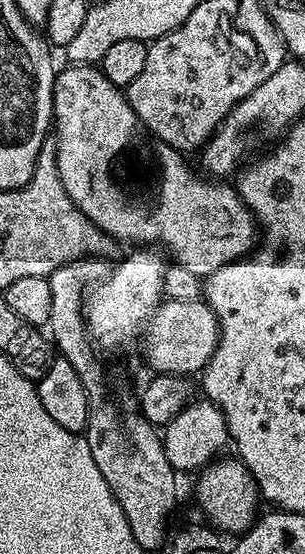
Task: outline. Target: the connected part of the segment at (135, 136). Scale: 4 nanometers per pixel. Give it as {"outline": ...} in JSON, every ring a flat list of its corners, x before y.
{"outline":[[69,64,66,67,53,80,51,126,57,143,59,180,63,180,67,196,71,196,87,220,121,244,134,242,132,245,137,248,166,246,173,253,172,261,176,265,195,272,202,280,211,272,238,262,254,249,259,238,257,219,236,189,225,183,228,181,197,175,185,163,186,155,182,151,153,137,135,116,122,87,111,84,96,65]]}

